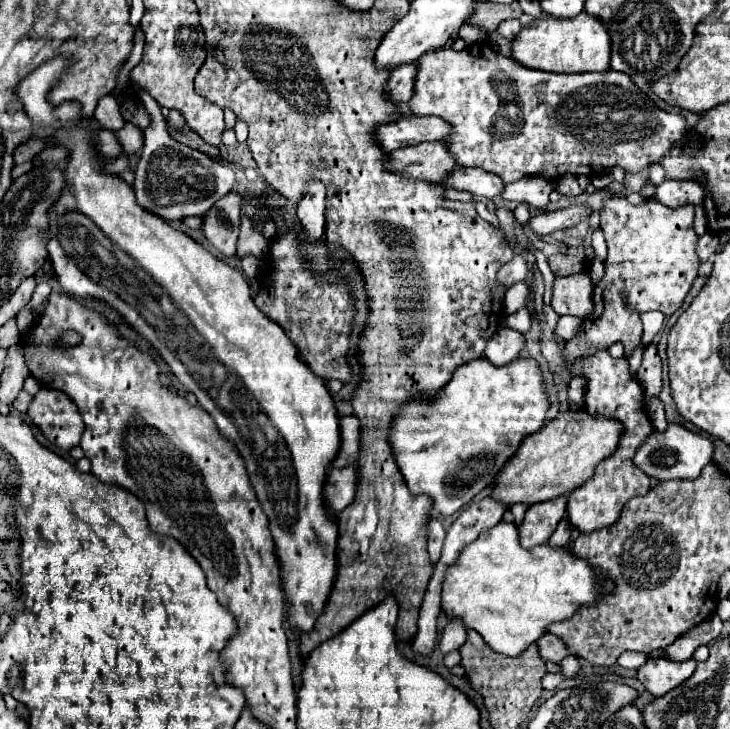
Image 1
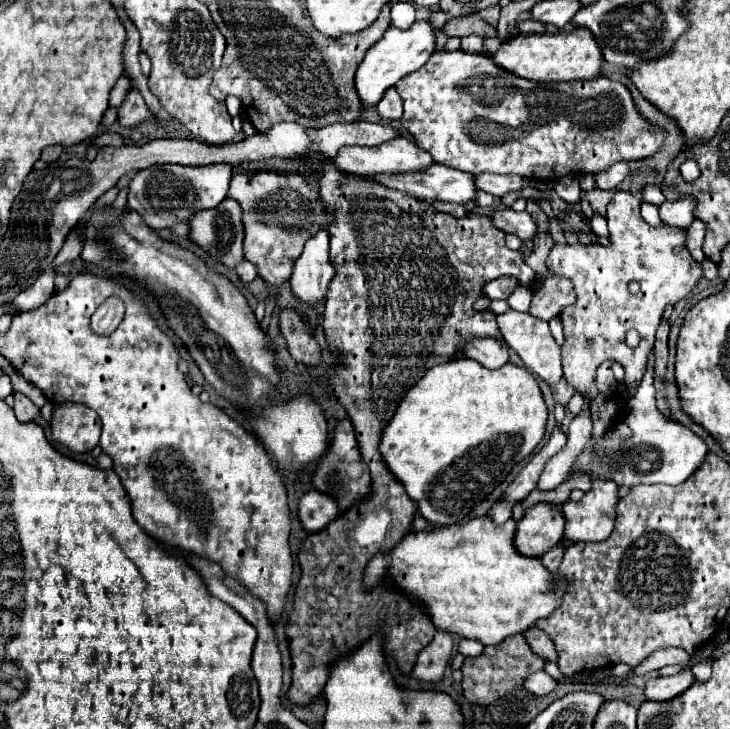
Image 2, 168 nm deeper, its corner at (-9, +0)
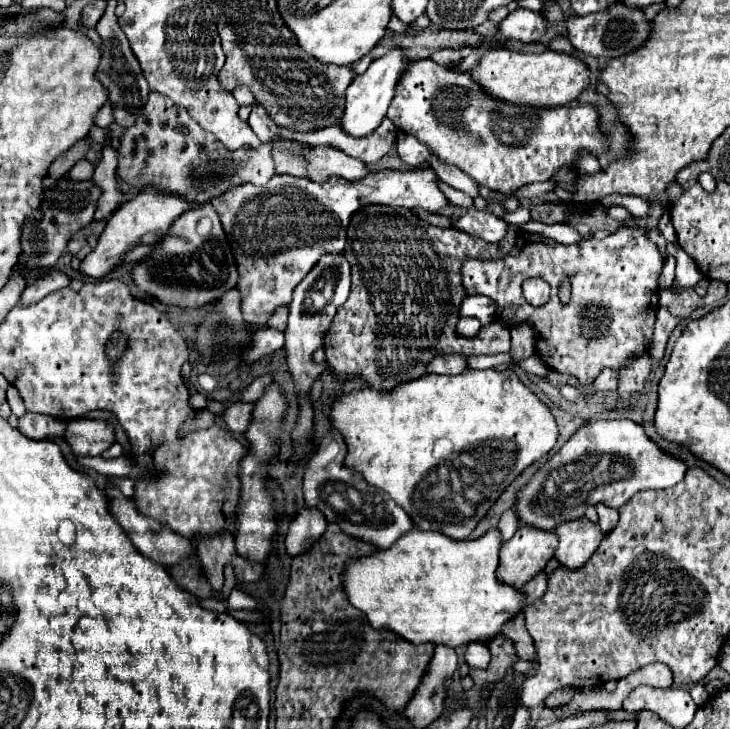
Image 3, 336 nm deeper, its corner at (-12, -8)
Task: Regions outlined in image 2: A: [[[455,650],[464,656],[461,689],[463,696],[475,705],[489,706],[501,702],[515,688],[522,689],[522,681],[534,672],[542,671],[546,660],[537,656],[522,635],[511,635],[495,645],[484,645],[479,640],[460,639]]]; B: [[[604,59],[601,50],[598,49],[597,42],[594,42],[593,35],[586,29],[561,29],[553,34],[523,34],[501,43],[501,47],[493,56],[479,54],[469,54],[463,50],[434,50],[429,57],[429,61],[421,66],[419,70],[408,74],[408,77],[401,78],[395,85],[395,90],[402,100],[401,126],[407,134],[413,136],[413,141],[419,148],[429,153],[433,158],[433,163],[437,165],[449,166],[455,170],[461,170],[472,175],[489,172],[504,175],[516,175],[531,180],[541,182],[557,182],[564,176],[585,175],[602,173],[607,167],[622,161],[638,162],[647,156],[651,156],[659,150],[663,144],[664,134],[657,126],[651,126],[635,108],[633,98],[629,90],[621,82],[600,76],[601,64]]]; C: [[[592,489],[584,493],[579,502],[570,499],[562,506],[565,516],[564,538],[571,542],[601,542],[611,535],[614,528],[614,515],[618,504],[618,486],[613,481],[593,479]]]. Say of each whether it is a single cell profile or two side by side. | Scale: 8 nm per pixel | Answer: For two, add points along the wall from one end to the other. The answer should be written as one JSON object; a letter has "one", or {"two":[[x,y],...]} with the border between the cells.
{"A":{"two":[[485,645],[478,655],[464,657]]},"B":{"two":[[490,57],[506,71],[535,82],[572,81],[599,76]]},"C":"one"}

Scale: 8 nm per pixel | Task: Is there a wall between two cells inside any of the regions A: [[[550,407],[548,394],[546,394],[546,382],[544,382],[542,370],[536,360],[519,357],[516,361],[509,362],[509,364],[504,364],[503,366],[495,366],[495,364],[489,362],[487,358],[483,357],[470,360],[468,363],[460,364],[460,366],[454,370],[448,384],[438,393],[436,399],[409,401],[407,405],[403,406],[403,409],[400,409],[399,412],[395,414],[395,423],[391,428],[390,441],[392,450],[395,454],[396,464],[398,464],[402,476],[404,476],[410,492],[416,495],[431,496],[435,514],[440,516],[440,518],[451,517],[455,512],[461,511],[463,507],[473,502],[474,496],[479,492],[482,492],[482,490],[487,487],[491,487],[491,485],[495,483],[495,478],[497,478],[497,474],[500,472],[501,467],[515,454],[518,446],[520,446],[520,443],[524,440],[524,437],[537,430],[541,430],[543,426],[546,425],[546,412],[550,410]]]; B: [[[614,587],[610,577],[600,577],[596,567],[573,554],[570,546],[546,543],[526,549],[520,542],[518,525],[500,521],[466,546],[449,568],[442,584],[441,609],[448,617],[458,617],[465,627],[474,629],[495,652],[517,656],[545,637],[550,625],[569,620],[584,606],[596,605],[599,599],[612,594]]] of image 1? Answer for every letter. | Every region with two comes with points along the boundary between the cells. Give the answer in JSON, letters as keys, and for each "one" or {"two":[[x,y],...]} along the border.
{"A":"one","B":"one"}

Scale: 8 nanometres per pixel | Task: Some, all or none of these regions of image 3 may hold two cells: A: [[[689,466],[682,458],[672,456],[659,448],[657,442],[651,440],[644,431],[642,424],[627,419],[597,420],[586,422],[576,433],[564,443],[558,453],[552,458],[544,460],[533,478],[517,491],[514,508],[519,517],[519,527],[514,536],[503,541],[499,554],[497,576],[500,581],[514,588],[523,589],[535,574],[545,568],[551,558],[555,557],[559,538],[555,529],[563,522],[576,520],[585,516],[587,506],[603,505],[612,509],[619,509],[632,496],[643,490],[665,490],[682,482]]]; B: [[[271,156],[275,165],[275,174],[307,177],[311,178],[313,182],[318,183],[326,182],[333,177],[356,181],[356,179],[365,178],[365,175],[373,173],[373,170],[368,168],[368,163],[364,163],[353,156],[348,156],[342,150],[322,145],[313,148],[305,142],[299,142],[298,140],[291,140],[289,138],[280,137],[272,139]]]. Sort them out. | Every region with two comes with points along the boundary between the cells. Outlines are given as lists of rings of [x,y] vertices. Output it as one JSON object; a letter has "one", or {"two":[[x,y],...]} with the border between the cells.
{"A":{"two":[[520,524],[529,524],[535,528],[554,529]]},"B":{"two":[[313,148],[307,148],[304,151],[304,158],[308,163],[307,176]]}}

